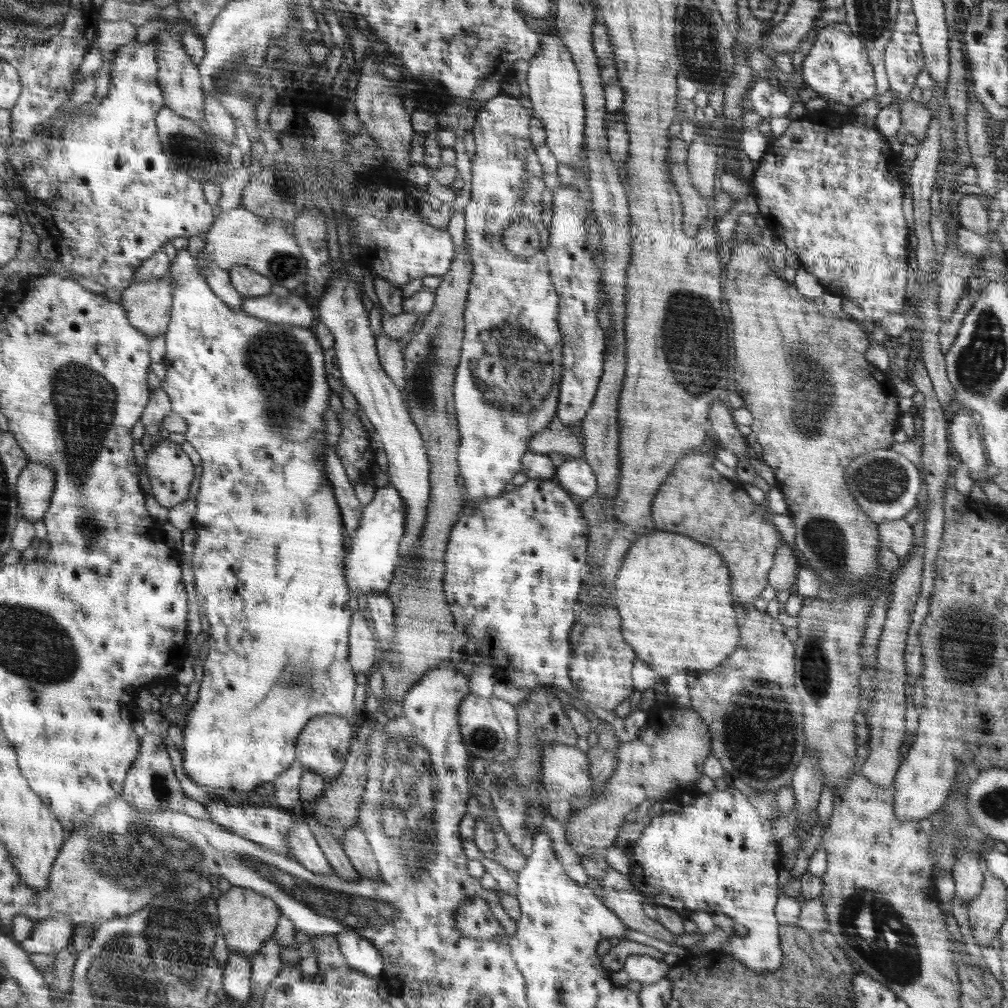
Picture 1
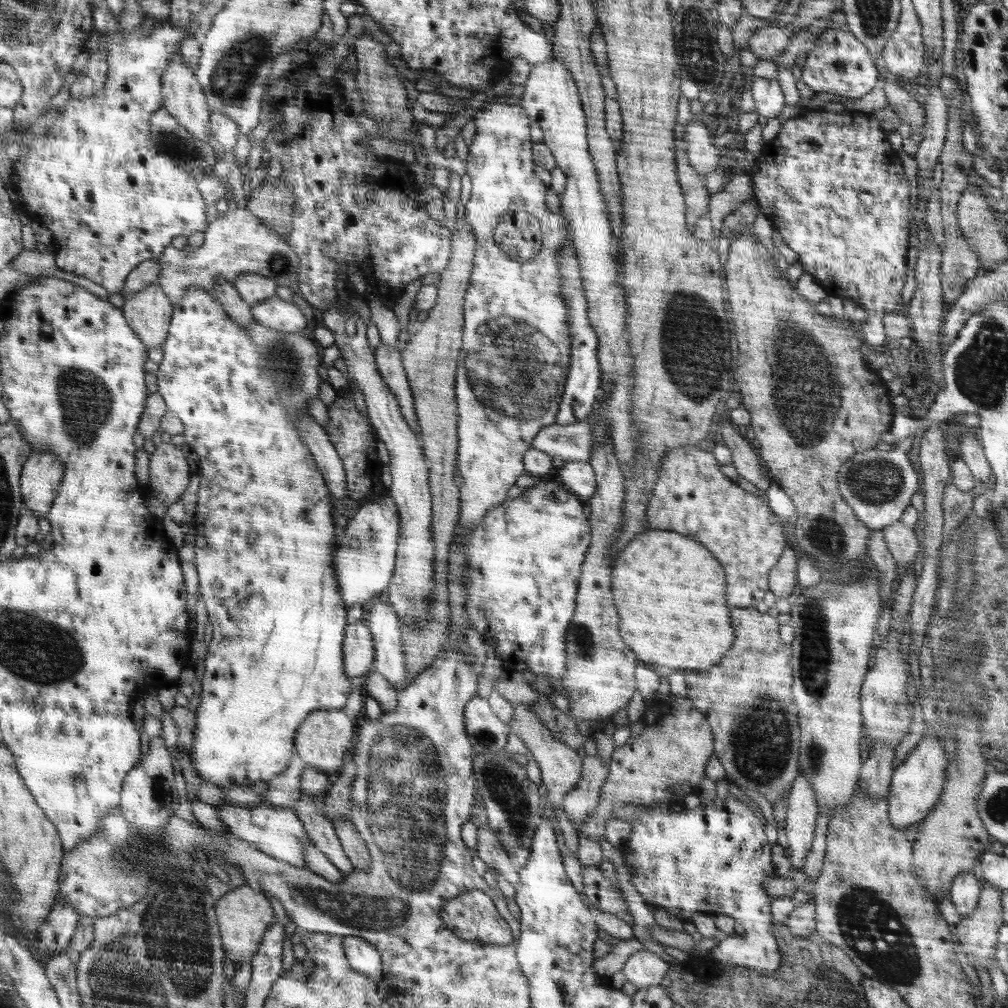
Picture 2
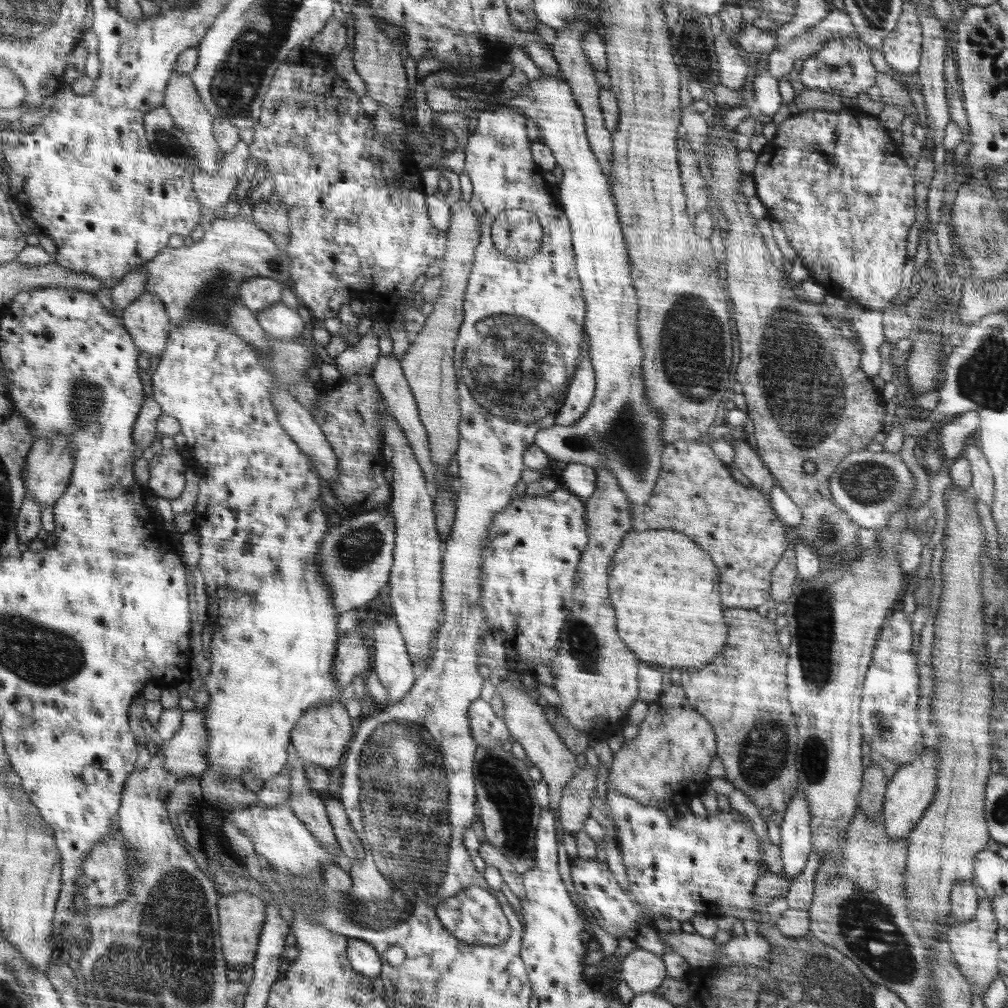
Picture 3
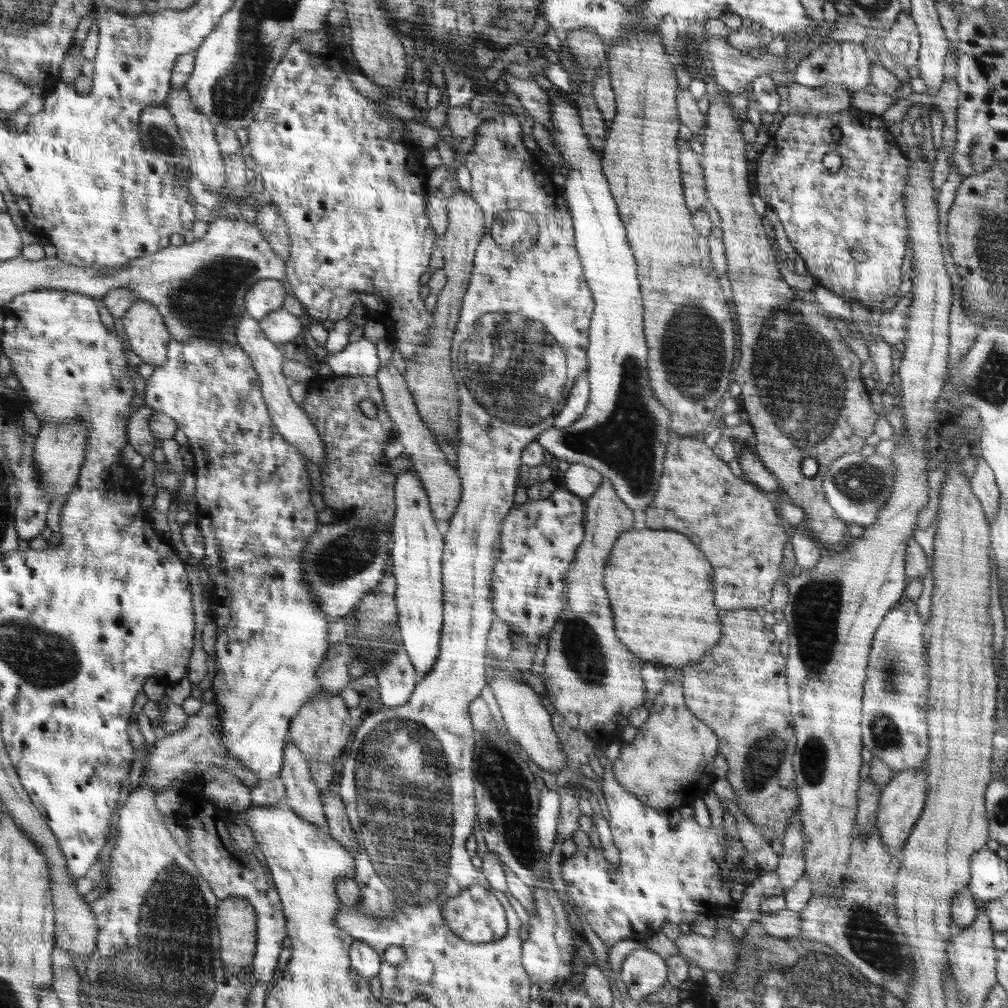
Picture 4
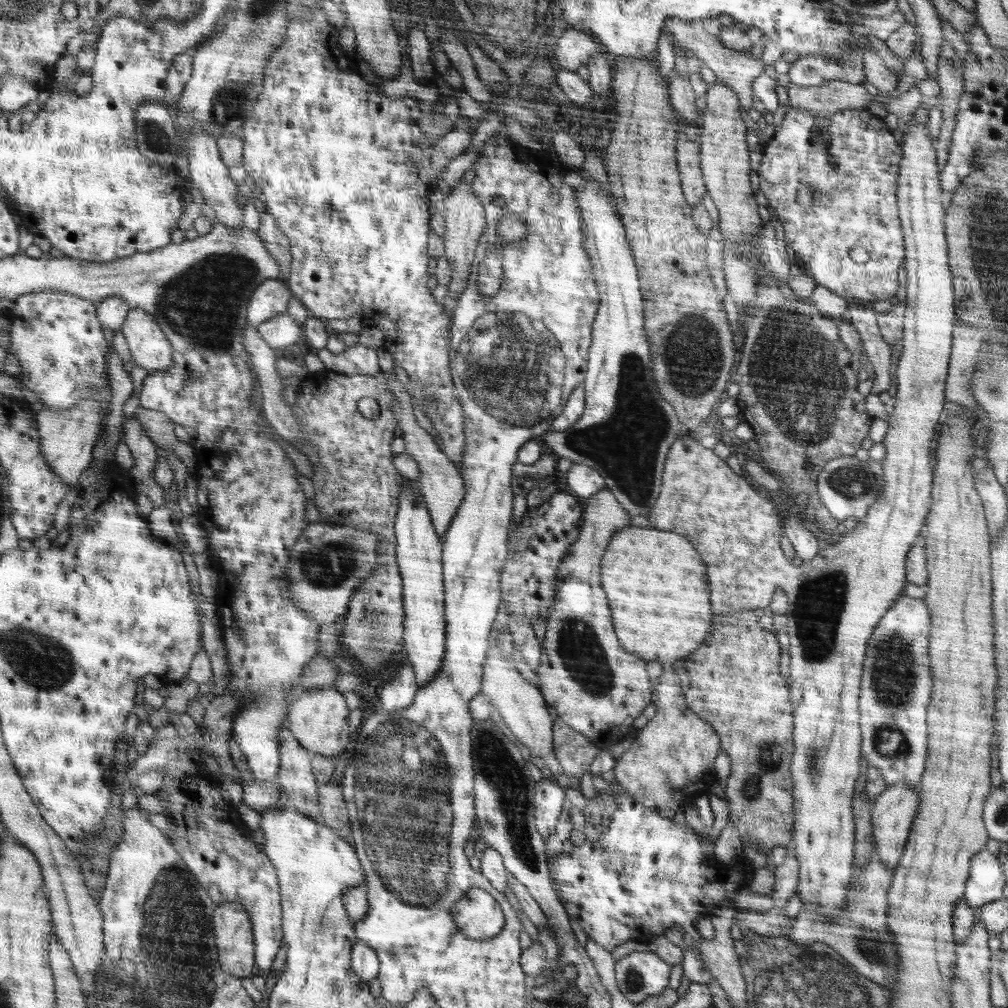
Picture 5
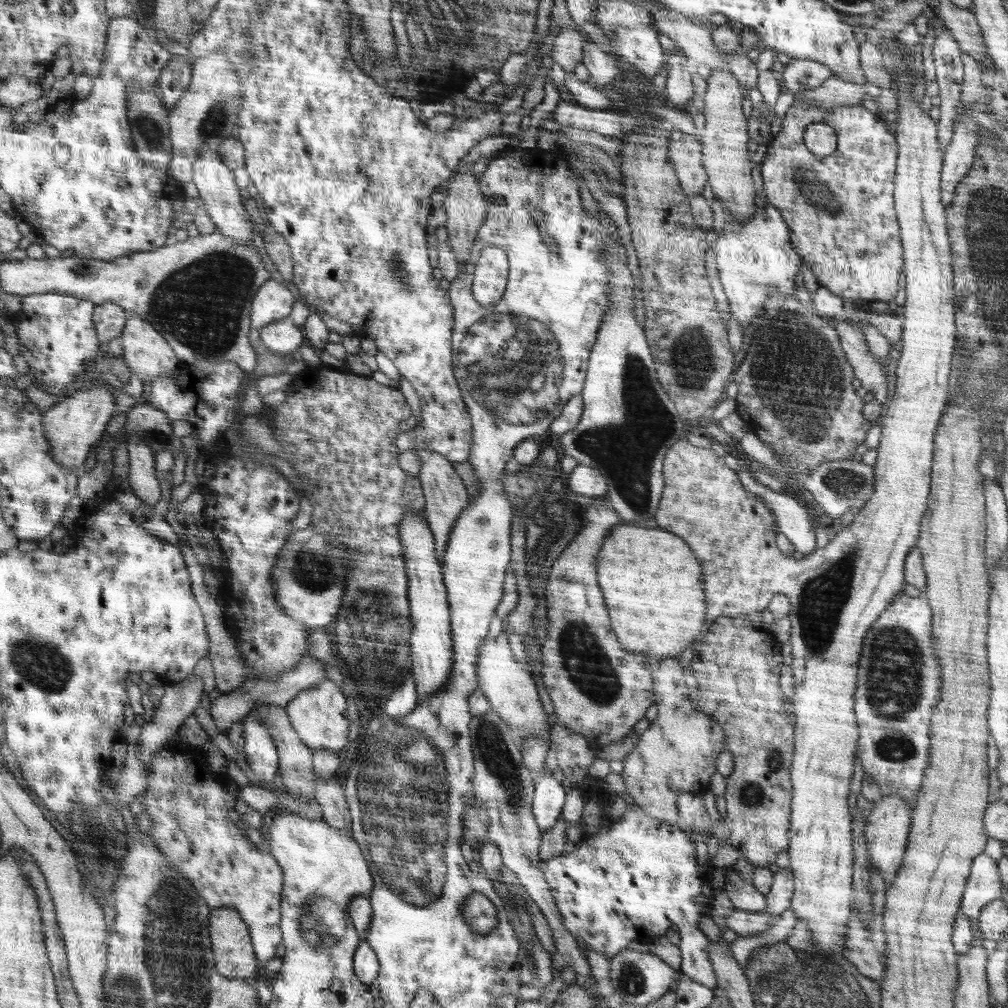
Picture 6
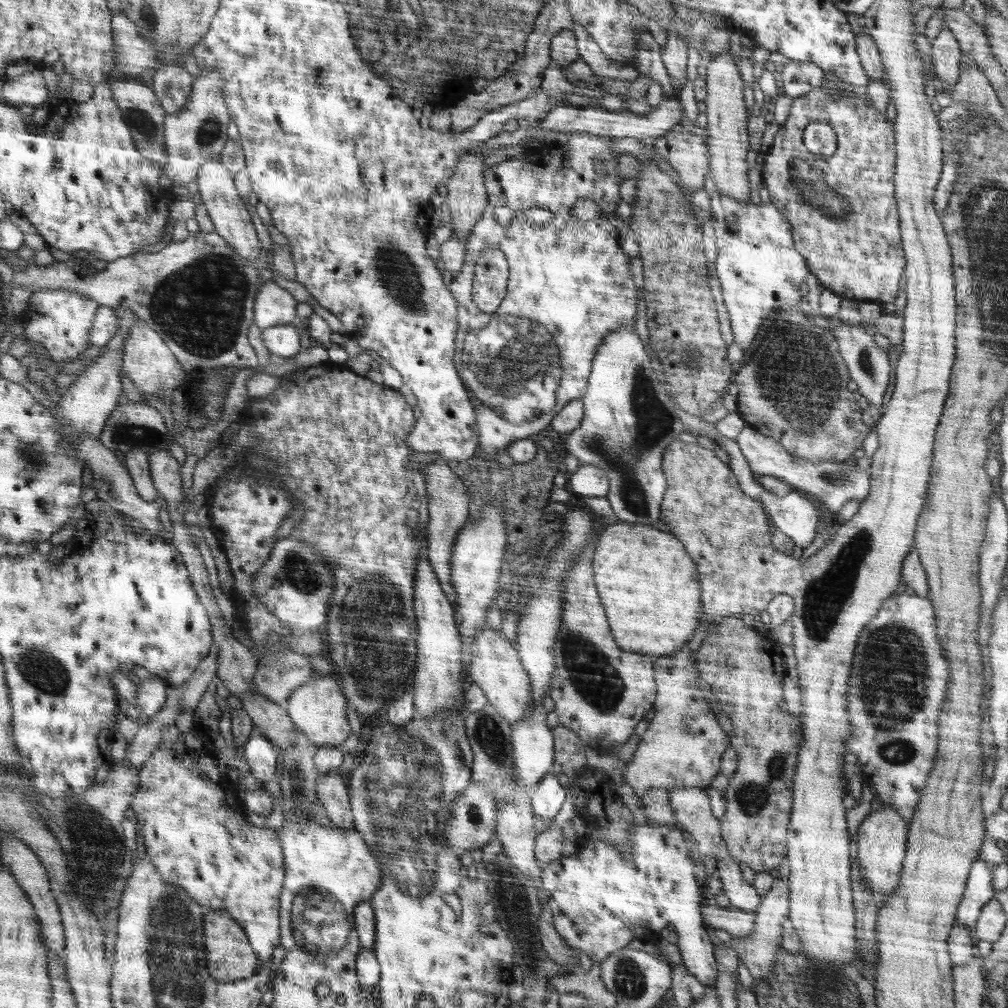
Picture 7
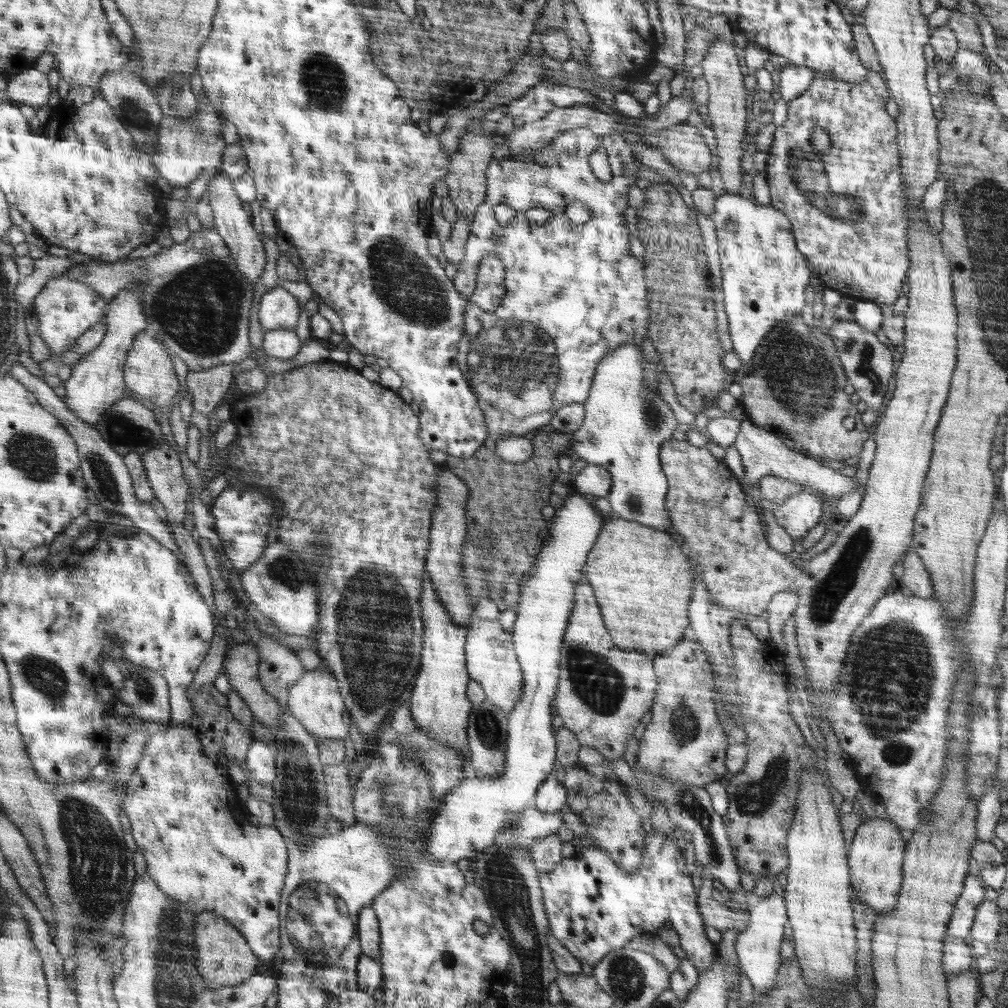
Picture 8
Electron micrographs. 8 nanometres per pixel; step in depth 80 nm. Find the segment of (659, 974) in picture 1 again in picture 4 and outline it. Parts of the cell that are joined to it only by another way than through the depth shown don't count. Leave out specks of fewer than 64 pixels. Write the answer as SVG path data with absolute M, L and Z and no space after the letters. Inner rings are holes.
M647 947L634 949L624 960L620 978L627 988L628 996L640 1002L658 992L667 982L665 960Z

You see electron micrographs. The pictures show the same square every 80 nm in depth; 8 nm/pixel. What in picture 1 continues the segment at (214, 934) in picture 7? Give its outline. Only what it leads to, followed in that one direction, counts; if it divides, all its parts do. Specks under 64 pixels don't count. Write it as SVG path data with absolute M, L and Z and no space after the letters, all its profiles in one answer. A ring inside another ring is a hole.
M231 887L216 899L216 904L221 935L227 942L228 950L242 954L248 960L273 936L282 913L273 899L244 887Z

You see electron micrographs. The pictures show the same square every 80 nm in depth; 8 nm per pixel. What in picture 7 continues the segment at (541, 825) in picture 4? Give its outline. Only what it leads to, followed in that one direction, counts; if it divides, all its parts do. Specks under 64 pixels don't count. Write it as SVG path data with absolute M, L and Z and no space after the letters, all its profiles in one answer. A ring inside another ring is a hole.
M553 773L543 778L531 795L532 810L543 820L552 820L567 798L567 789L562 787L559 778Z

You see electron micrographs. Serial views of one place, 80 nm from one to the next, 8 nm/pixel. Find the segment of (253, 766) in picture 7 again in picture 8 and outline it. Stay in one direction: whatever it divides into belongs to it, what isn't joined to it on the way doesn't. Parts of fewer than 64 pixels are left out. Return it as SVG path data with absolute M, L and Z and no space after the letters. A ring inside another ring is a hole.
M252 741L246 756L251 779L267 786L272 784L278 776L276 758L277 750L274 746L261 741Z

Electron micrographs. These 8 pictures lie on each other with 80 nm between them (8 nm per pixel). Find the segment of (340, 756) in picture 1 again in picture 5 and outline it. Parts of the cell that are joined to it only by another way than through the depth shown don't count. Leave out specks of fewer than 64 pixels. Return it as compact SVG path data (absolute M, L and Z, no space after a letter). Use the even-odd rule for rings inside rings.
M334 688L310 689L302 693L291 703L291 708L286 716L286 725L294 738L310 752L324 756L336 757L342 752L350 740L348 728L348 708L344 696Z

